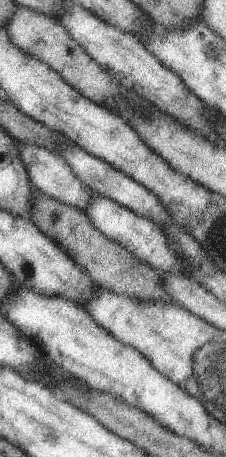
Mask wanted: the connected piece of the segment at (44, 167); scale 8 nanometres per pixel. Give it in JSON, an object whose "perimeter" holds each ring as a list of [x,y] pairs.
{"perimeter":[[[18,144],[18,156],[28,172],[28,180],[32,188],[38,188],[42,194],[60,200],[62,204],[74,206],[78,210],[86,210],[90,202],[92,190],[86,188],[78,176],[74,176],[72,168],[48,148],[40,148],[36,144]]]}

